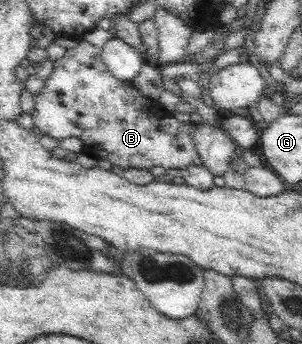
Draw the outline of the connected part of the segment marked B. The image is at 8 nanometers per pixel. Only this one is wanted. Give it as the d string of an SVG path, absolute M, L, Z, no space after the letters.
M81 39L75 48L66 50L64 56L53 61L53 73L45 80L45 87L39 96L34 97L35 113L32 115L34 126L44 135L63 140L75 137L81 140L87 153L97 160L105 160L123 171L129 168L147 169L163 167L164 169L185 169L200 166L201 158L197 155L191 139L190 122L177 121L172 114L155 104L130 81L115 79L109 68L103 63L102 50Z

